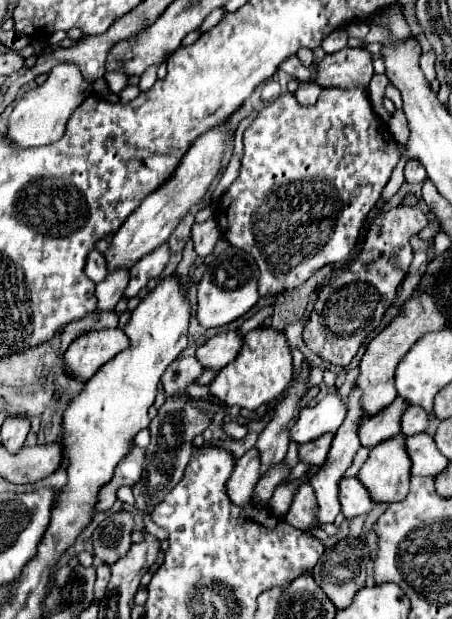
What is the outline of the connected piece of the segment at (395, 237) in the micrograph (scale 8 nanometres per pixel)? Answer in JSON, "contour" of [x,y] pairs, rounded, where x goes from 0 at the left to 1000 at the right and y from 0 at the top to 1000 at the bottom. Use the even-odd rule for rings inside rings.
{"contour":[[[889,330],[832,349],[788,423],[726,456],[717,452],[704,472],[704,485],[695,488],[686,517],[668,536],[673,556],[699,575],[739,591],[770,591],[779,585],[792,562],[841,527],[854,501],[876,485],[881,462],[889,459],[912,423],[907,384],[920,381],[942,362],[942,346],[925,333]]]}

